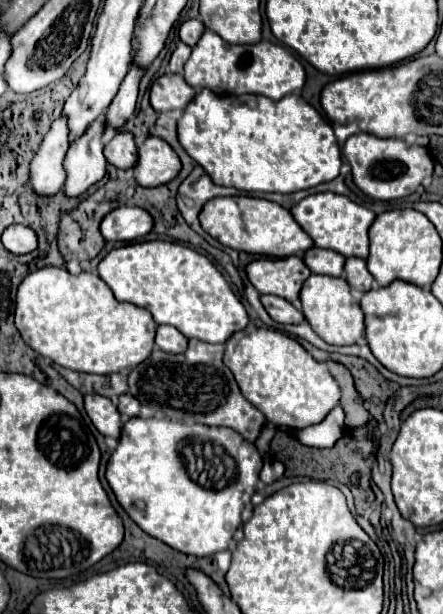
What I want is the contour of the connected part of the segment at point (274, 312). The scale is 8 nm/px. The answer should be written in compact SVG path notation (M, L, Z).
M265 294L265 296L261 296L261 302L263 302L265 310L269 312L269 316L275 322L281 322L281 324L301 324L305 320L303 312L297 310L285 298L279 298L279 296L273 296L273 294Z

